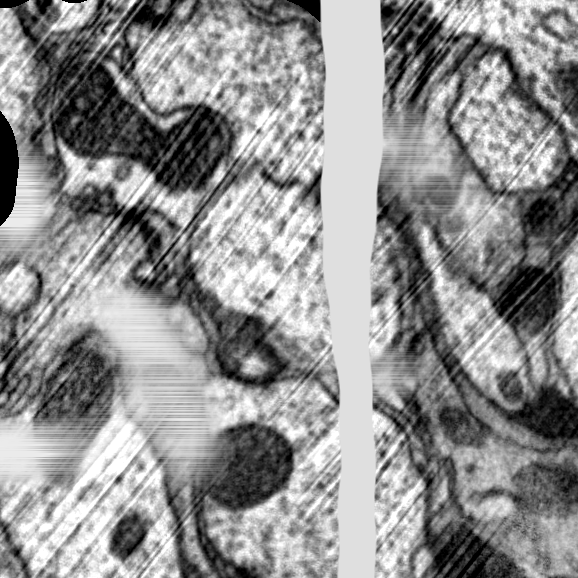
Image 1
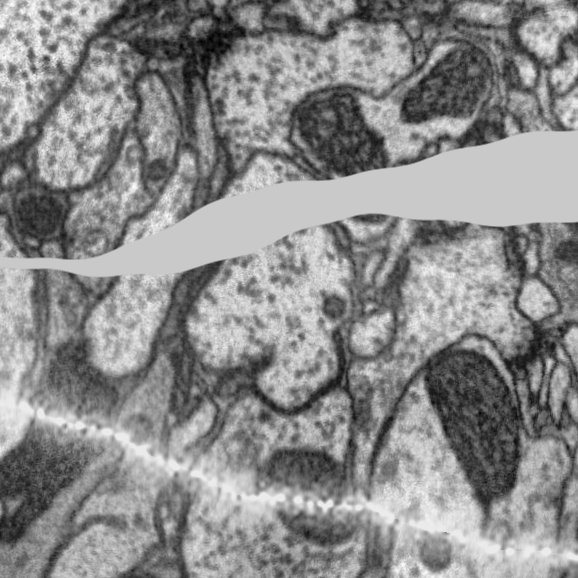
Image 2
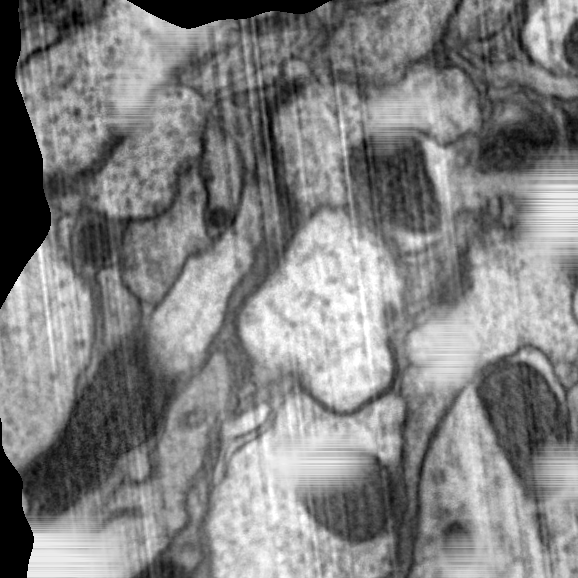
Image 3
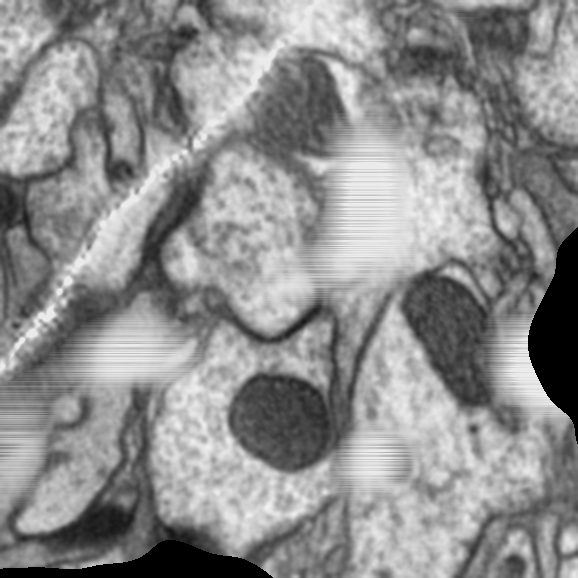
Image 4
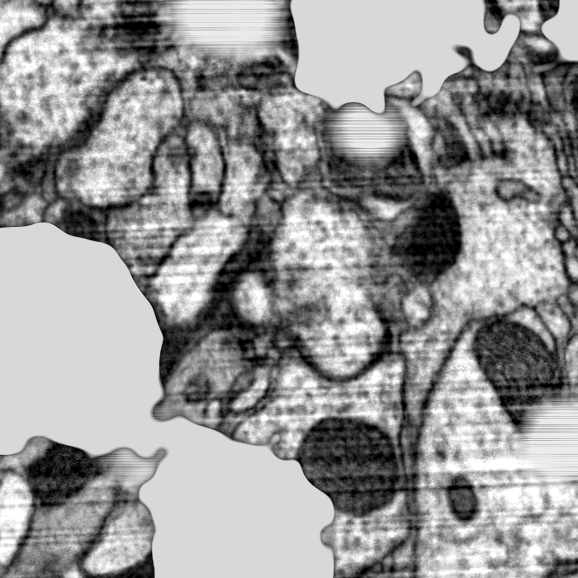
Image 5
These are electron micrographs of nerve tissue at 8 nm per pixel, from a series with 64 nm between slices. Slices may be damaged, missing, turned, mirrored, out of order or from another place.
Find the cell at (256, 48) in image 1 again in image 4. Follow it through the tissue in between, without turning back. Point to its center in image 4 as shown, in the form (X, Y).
(209, 74)

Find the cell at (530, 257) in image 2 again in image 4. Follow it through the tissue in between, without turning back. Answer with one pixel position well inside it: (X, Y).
(506, 185)

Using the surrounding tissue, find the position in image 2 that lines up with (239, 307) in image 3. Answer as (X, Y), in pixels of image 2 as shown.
(184, 302)

